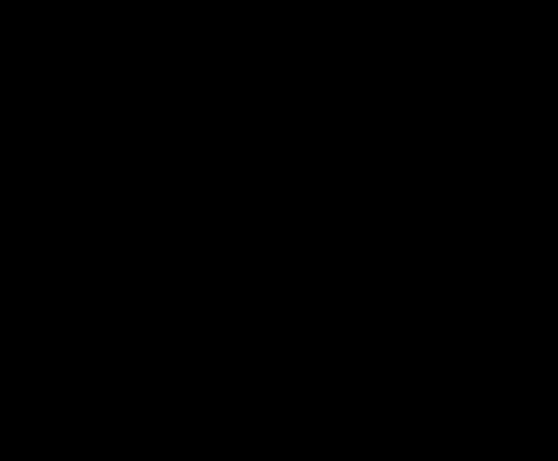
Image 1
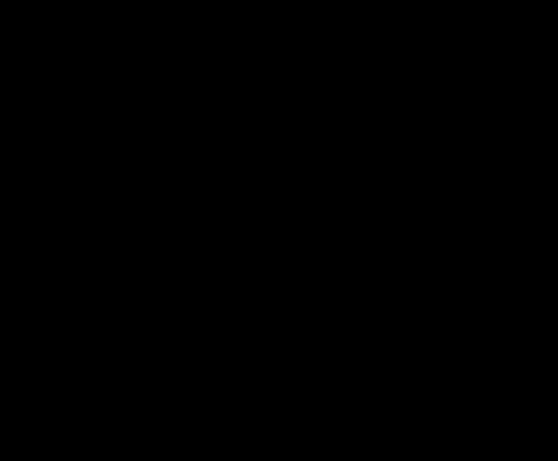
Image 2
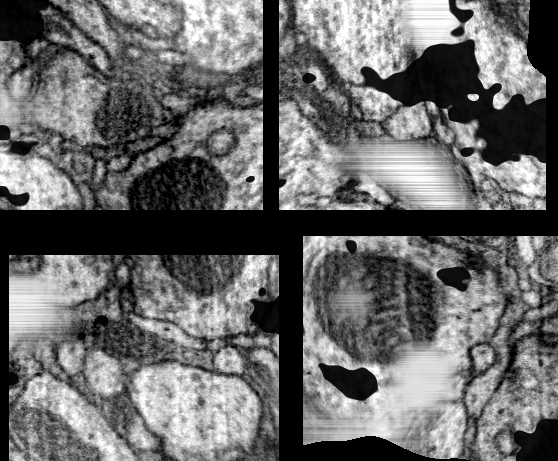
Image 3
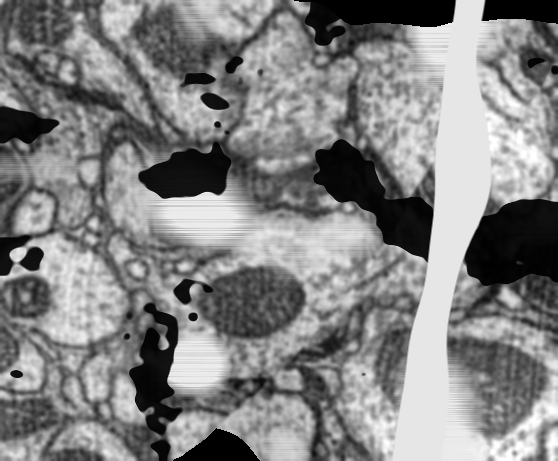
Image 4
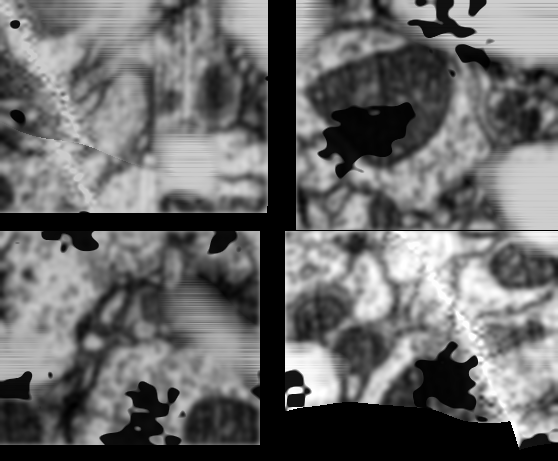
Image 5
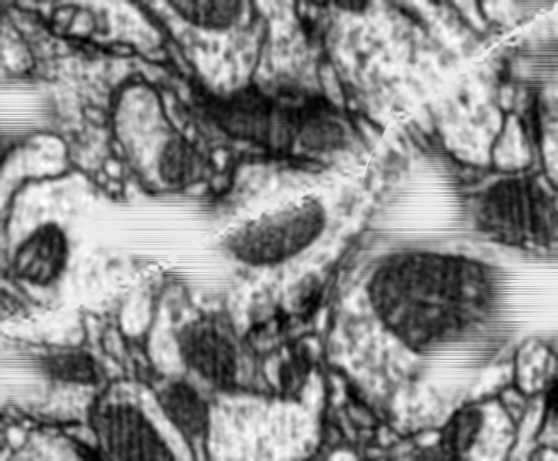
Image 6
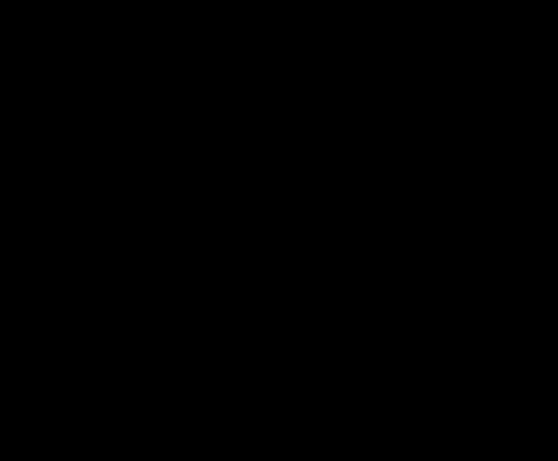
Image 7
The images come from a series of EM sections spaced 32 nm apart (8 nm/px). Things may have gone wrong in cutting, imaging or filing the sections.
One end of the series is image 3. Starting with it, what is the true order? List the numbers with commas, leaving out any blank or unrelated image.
3, 4, 6, 5

